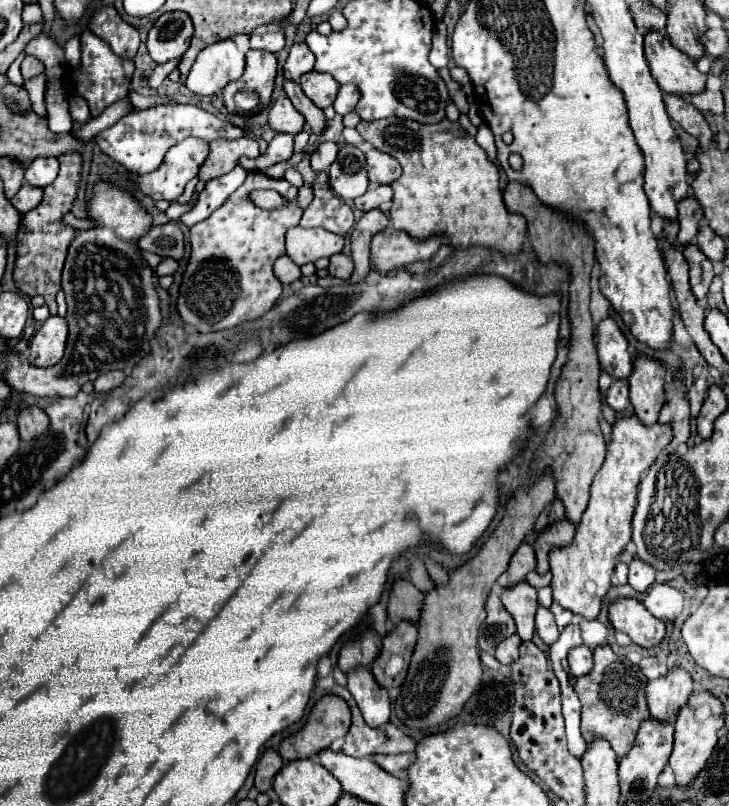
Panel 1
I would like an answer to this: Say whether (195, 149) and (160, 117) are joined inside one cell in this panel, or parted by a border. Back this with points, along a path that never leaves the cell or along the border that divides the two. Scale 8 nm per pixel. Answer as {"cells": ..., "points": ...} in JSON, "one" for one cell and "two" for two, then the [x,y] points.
{"cells":"two","points":[[127,171],[134,173],[134,175],[143,175],[155,171],[163,163],[167,150],[189,136],[200,138],[210,143]]}

